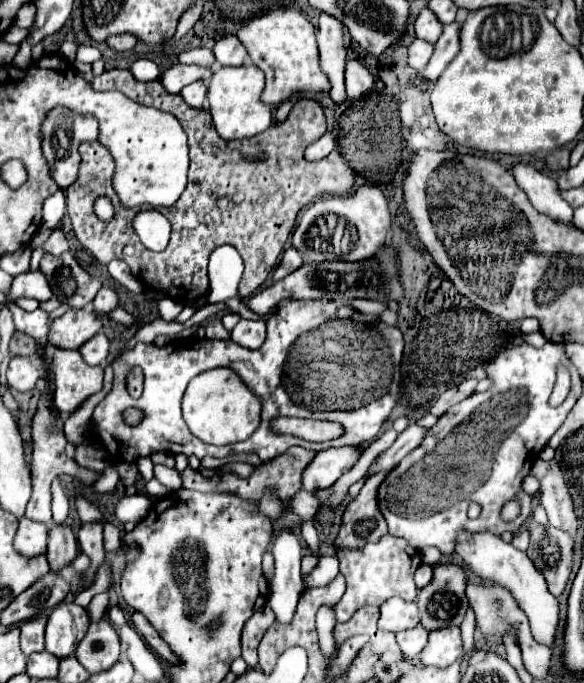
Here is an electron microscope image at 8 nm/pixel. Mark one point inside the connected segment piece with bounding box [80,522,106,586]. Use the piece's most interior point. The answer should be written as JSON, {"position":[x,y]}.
{"position":[91,541]}

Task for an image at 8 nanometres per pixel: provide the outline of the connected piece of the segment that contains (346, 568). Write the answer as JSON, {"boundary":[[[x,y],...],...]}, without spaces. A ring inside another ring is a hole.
{"boundary":[[[386,534],[380,542],[364,546],[362,550],[342,550],[338,552],[340,574],[346,578],[346,592],[342,600],[334,606],[336,620],[348,622],[354,612],[366,604],[382,604],[386,598],[400,596],[406,602],[414,602],[418,588],[414,584],[414,572],[422,564],[420,552],[414,550],[404,538],[394,538]]]}

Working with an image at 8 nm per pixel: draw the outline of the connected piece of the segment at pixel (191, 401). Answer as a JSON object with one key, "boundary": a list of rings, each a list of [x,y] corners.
{"boundary":[[[214,368],[196,376],[186,388],[182,410],[190,432],[202,442],[210,444],[234,444],[246,440],[260,422],[258,398],[254,398],[248,386],[242,386],[236,374],[226,368]]]}

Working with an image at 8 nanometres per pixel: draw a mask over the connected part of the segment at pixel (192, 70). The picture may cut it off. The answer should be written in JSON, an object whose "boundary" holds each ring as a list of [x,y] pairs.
{"boundary":[[[176,64],[170,70],[166,70],[160,78],[166,86],[168,92],[178,94],[182,90],[182,86],[192,84],[196,80],[208,80],[214,74],[212,68],[204,68],[204,66],[186,66],[186,64]]]}

